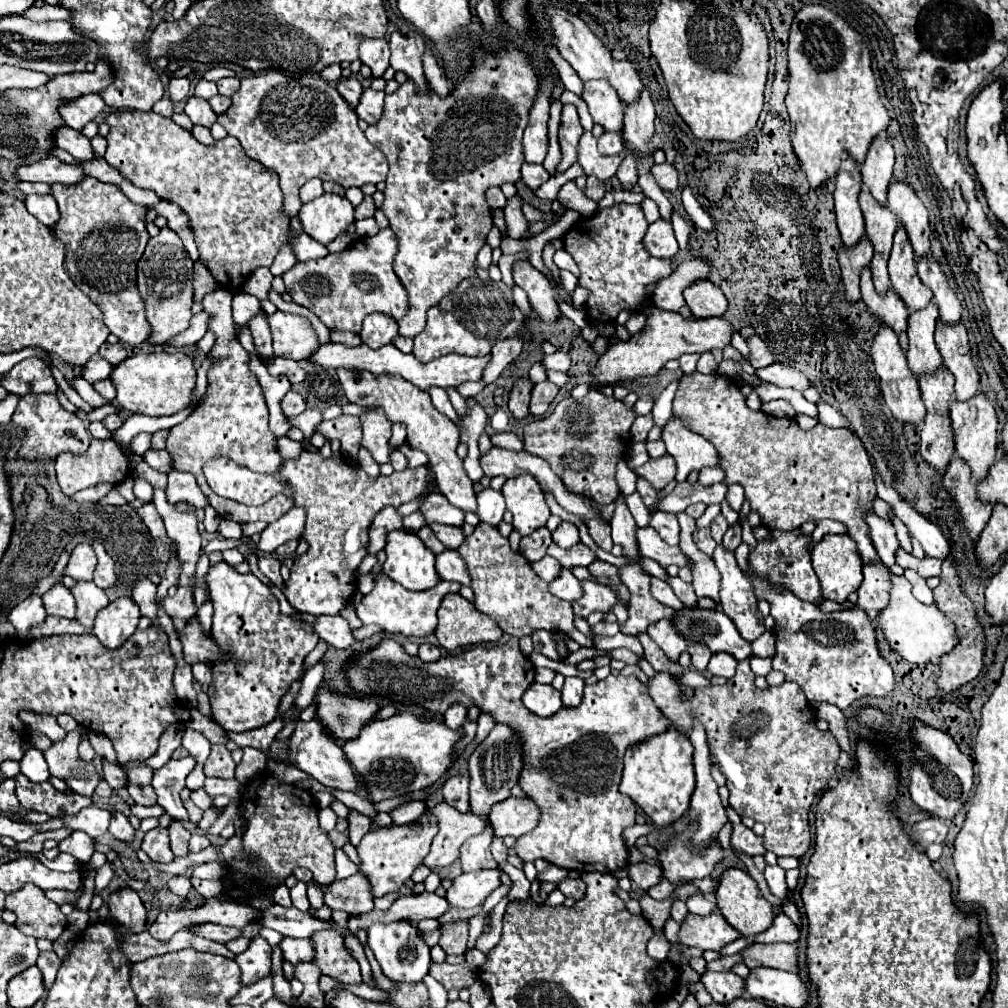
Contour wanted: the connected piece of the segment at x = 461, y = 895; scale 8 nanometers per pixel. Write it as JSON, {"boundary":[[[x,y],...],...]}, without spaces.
{"boundary":[[[502,869],[492,871],[474,871],[474,873],[462,873],[454,879],[452,887],[448,889],[446,899],[452,907],[476,907],[486,901],[486,897],[500,887],[500,875]]]}

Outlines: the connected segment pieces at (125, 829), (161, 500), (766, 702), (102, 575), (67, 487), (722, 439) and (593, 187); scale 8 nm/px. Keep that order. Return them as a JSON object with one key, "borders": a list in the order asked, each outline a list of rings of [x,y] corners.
{"borders":[[[[114,813],[114,815],[112,815],[110,833],[112,833],[116,839],[124,841],[124,843],[130,843],[130,841],[134,839],[134,827],[130,825],[128,817],[122,815],[122,813]]],[[[154,489],[152,503],[156,511],[162,515],[168,537],[178,543],[178,559],[182,561],[182,575],[178,585],[192,585],[196,563],[198,563],[198,551],[200,551],[200,533],[198,533],[198,521],[194,515],[194,507],[188,511],[178,511],[176,505],[170,505],[166,501],[166,495],[162,489]]],[[[750,659],[740,661],[736,675],[728,679],[726,685],[700,687],[694,691],[692,701],[680,701],[680,689],[668,673],[656,673],[648,683],[650,697],[656,701],[660,711],[670,719],[670,723],[680,733],[690,733],[692,721],[700,719],[708,733],[708,745],[712,749],[712,763],[720,767],[726,775],[726,785],[730,789],[730,805],[746,817],[764,823],[764,847],[778,857],[802,857],[810,847],[810,825],[808,813],[818,791],[828,789],[828,781],[836,771],[836,761],[840,747],[830,731],[818,731],[812,721],[806,721],[802,709],[812,709],[802,689],[796,683],[782,683],[778,687],[758,689],[754,685],[754,673],[750,669]]],[[[92,543],[92,547],[96,549],[96,557],[98,557],[98,567],[96,567],[96,575],[94,575],[94,583],[100,589],[110,589],[116,585],[116,571],[114,571],[114,559],[106,553],[102,543]]],[[[92,439],[88,451],[82,457],[68,457],[68,453],[60,453],[56,457],[56,479],[58,479],[58,485],[60,485],[62,493],[68,495],[68,497],[86,489],[86,487],[102,483],[102,481],[110,481],[110,483],[116,485],[128,475],[130,475],[130,461],[120,451],[116,441],[112,441],[112,439],[104,439],[104,441],[102,439]]],[[[718,373],[702,375],[682,375],[680,387],[674,397],[674,415],[678,415],[690,431],[708,439],[720,453],[720,467],[726,469],[726,485],[740,483],[750,499],[754,511],[762,515],[762,523],[774,529],[798,529],[806,521],[836,519],[848,527],[848,533],[856,539],[858,551],[864,563],[880,559],[872,541],[868,537],[868,525],[864,521],[864,509],[872,509],[872,499],[876,497],[874,467],[870,455],[862,441],[848,429],[832,429],[826,425],[816,425],[810,431],[802,431],[798,423],[790,417],[774,417],[764,411],[752,411],[746,405],[746,397],[740,393],[740,385],[730,377],[720,377]]],[[[588,175],[588,183],[586,183],[586,191],[584,191],[590,199],[594,199],[594,201],[600,201],[602,197],[604,197],[604,193],[606,193],[606,189],[604,189],[604,183],[598,179],[598,177],[594,177],[594,175]]]]}

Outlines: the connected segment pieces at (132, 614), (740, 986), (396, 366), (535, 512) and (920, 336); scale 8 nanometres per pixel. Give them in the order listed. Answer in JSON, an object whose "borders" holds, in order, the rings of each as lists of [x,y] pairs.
{"borders":[[[[120,597],[108,603],[96,617],[92,633],[108,649],[118,649],[136,631],[140,609],[132,597]]],[[[708,971],[702,977],[702,983],[706,985],[708,993],[716,1003],[728,1003],[744,995],[744,979],[732,971],[726,971],[726,973]]],[[[326,343],[322,345],[316,355],[310,357],[312,363],[324,365],[324,367],[346,367],[346,369],[368,369],[370,373],[390,373],[390,375],[400,375],[404,381],[412,383],[414,387],[428,391],[430,387],[456,387],[464,381],[480,381],[482,379],[482,371],[484,365],[488,363],[490,355],[484,357],[464,357],[464,355],[444,355],[440,359],[432,359],[428,363],[418,361],[414,355],[404,355],[400,349],[396,349],[392,343],[384,345],[380,349],[372,349],[368,345],[360,345],[360,347],[346,347],[340,343]]],[[[520,475],[514,479],[508,479],[502,487],[506,507],[514,515],[514,529],[520,535],[530,535],[534,529],[544,527],[550,509],[544,501],[544,493],[538,485],[538,481],[530,475]]],[[[934,301],[928,303],[928,307],[912,311],[908,317],[908,365],[910,369],[920,373],[930,373],[942,363],[940,351],[934,343],[934,327],[938,319],[938,307]]]]}

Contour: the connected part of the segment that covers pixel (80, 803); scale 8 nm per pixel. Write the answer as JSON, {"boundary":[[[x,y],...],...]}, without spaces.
{"boundary":[[[22,773],[16,777],[16,797],[24,809],[48,813],[50,817],[74,815],[94,803],[92,797],[82,797],[70,791],[60,793],[48,781],[32,785],[32,781],[28,781]]]}

